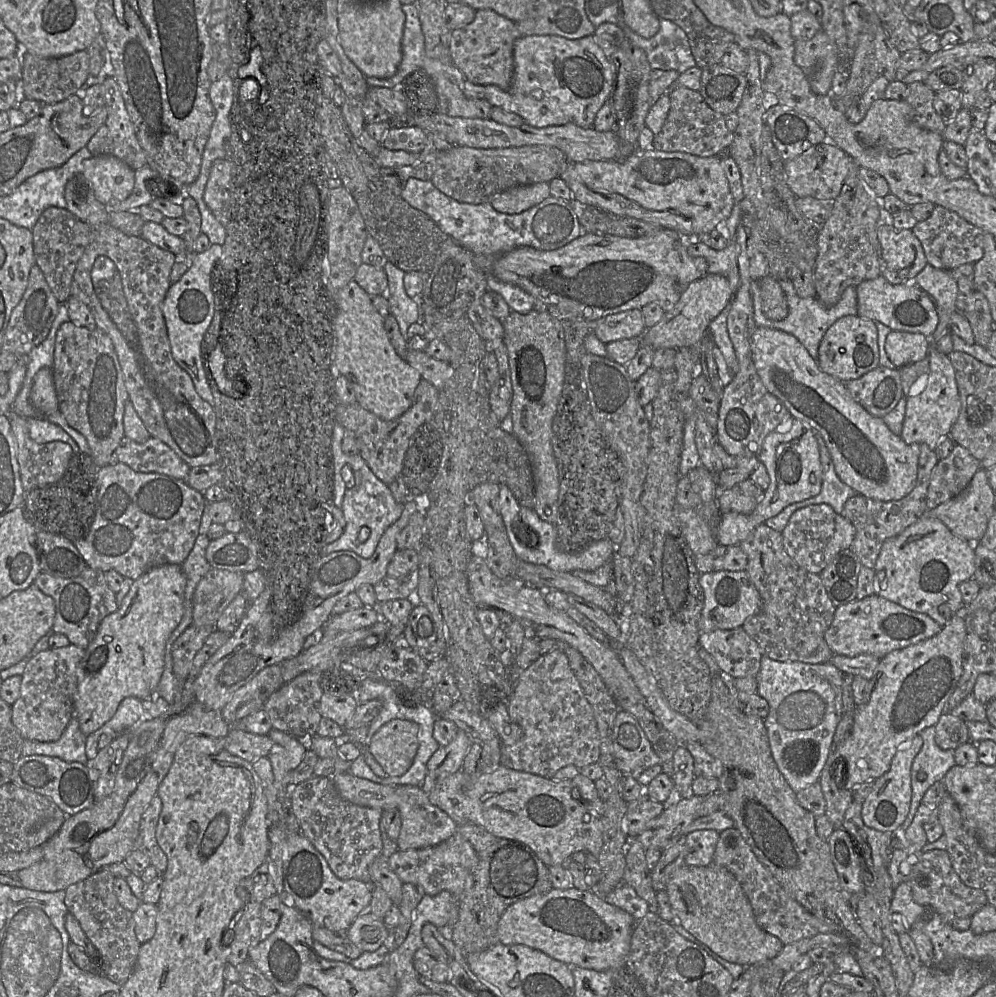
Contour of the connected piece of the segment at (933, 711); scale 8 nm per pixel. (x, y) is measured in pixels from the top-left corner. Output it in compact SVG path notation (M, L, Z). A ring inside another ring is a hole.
M953 614L948 623L935 636L894 650L880 659L875 674L868 680L864 702L855 708L850 732L836 748L837 758L845 760L845 789L852 791L864 782L876 780L884 775L890 769L892 759L901 747L924 729L935 726L940 716L944 712L949 712L947 711L948 700L963 673L966 635L964 618L960 614Z

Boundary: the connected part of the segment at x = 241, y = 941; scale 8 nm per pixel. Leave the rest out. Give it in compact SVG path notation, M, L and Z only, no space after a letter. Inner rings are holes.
M246 902L231 920L230 927L235 935L227 946L230 951L227 962L235 967L248 960L249 950L261 941L261 904Z

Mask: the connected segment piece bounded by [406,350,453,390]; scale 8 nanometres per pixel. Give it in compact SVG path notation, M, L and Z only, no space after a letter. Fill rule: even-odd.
M410 350L406 360L419 371L423 379L432 383L439 390L453 374L449 363L431 357L426 351Z

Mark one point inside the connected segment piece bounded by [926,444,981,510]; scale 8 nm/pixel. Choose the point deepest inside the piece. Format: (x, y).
(951, 475)

